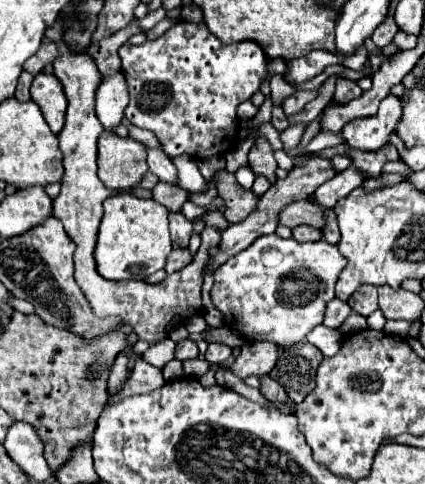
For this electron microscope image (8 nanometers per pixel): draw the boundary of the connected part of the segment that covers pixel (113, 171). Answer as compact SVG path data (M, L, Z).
M113 133L99 137L97 165L97 175L109 189L135 187L149 169L145 145L131 137L121 139Z

